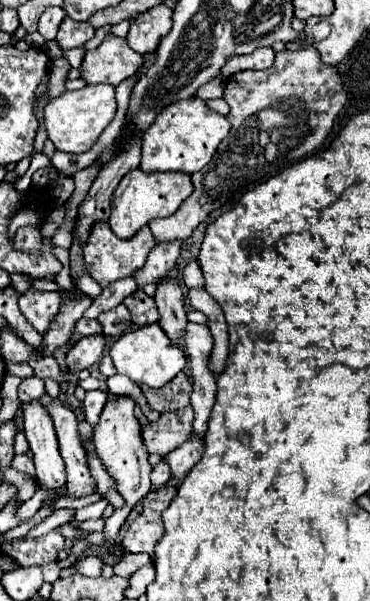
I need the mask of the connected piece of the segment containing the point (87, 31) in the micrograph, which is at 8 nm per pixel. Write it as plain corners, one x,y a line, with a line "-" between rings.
66,17
56,35
56,43
60,49
72,49
72,47
84,47
94,37
94,27
88,21
74,21

